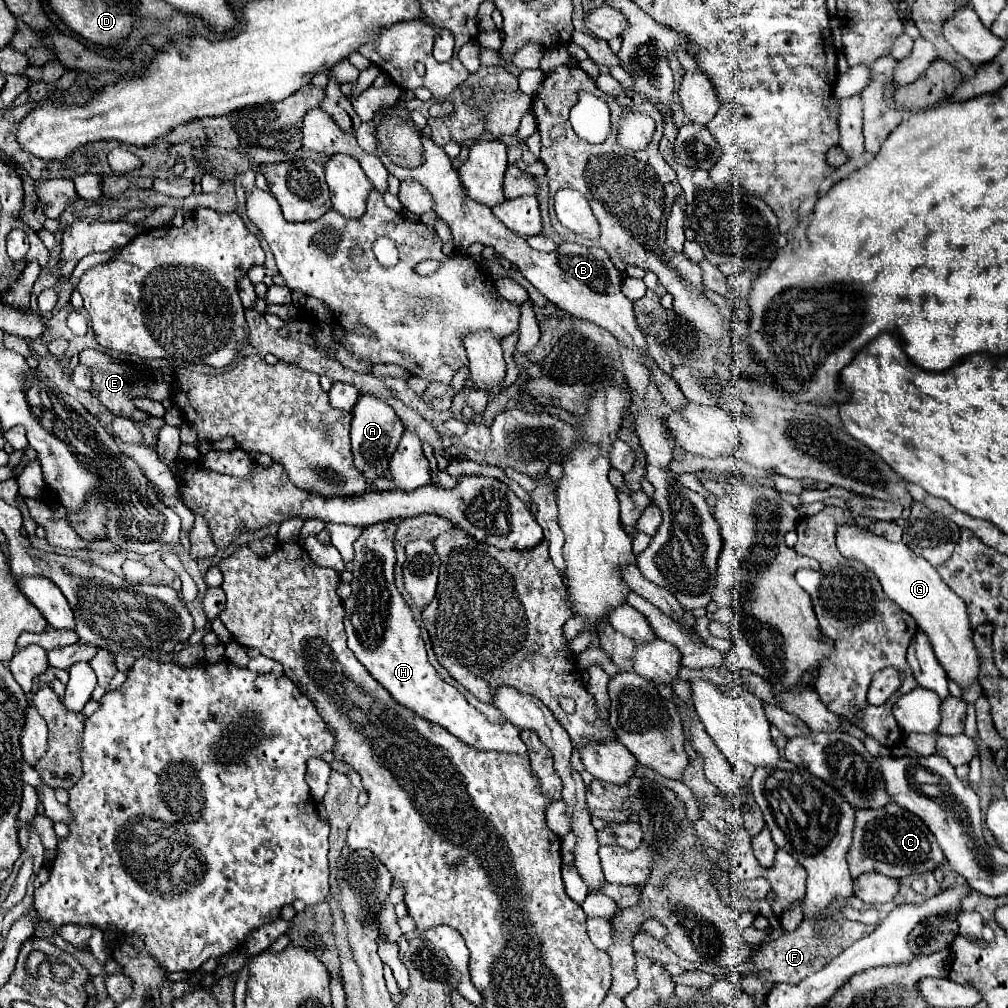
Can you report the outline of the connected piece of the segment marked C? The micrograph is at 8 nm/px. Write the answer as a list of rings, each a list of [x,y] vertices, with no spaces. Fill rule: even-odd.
[[[890,802],[880,810],[856,810],[852,846],[846,858],[852,878],[858,878],[866,872],[880,872],[888,874],[890,878],[904,878],[910,874],[934,870],[944,862],[944,854],[928,826],[924,826],[924,822],[916,814],[904,810],[896,802]]]

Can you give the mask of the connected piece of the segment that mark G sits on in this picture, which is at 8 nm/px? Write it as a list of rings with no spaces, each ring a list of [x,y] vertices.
[[[840,526],[836,534],[836,544],[842,556],[864,562],[878,576],[886,596],[916,620],[916,624],[930,638],[936,660],[942,662],[944,672],[950,680],[954,680],[960,688],[968,688],[978,680],[982,658],[972,642],[974,630],[968,622],[966,604],[942,582],[936,568],[914,554],[904,542],[890,542],[882,536],[854,526]]]

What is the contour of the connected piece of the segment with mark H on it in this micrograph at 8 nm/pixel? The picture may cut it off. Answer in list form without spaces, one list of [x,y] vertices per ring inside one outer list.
[[[378,522],[374,526],[368,526],[354,542],[356,556],[352,560],[352,596],[344,600],[348,648],[364,664],[370,676],[378,680],[396,702],[400,702],[414,714],[446,728],[450,734],[478,750],[526,754],[526,744],[520,740],[520,730],[516,726],[512,726],[510,722],[502,726],[490,724],[474,706],[466,702],[466,698],[452,684],[444,682],[434,666],[428,662],[420,628],[416,626],[408,604],[394,586],[394,534],[396,524]]]

